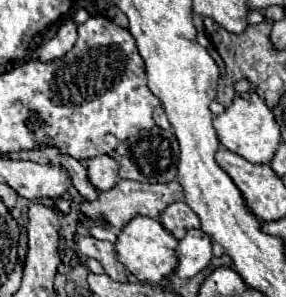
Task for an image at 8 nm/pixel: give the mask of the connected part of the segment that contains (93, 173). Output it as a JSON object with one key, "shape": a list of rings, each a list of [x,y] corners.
{"shape":[[[97,156],[87,162],[87,178],[99,190],[109,190],[119,182],[117,170],[119,170],[119,164],[111,156]]]}

